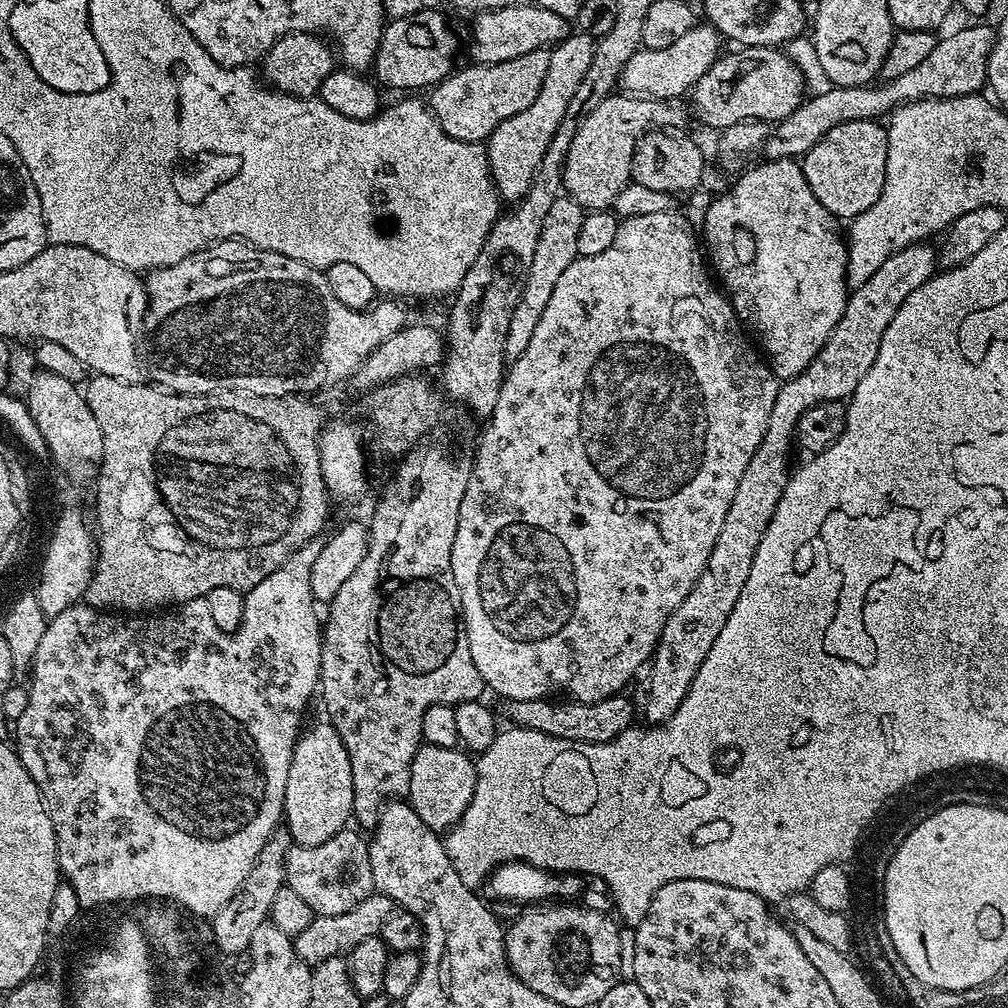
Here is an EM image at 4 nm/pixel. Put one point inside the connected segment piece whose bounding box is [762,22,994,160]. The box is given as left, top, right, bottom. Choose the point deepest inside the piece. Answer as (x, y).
(958, 66)

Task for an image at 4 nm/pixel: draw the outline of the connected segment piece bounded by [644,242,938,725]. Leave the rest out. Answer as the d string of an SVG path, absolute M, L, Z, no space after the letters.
M928 242L911 244L890 254L862 286L852 288L842 318L838 318L838 326L834 326L814 362L810 362L802 374L781 383L766 422L766 434L754 458L750 458L750 466L746 466L738 490L734 490L734 502L730 502L730 510L726 510L726 522L722 522L718 542L714 542L714 550L710 550L706 570L702 570L698 582L694 582L690 594L682 598L674 614L670 614L647 665L648 705L644 716L649 725L664 723L682 706L682 698L686 698L686 690L690 690L698 666L702 666L706 654L710 654L714 638L718 638L722 626L726 626L726 618L730 618L730 610L734 610L734 602L738 602L738 594L742 594L742 586L746 586L758 542L762 542L762 534L766 534L766 526L772 520L790 475L788 451L794 448L796 427L802 414L822 402L847 401L858 382L866 378L866 370L874 366L878 346L882 346L882 334L886 334L886 326L890 326L894 314L898 314L898 306L938 271L938 252L930 245Z

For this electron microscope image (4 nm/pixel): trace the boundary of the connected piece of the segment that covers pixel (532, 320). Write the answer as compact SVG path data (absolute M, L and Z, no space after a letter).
M562 194L550 206L546 218L542 222L542 235L538 238L538 246L534 250L534 262L530 266L530 274L526 274L526 286L522 286L522 298L518 298L518 306L514 306L514 315L510 318L510 330L506 330L505 361L511 362L522 358L530 337L542 319L542 310L554 295L554 286L558 278L570 267L578 256L578 233L582 231L582 222L586 209L567 194Z

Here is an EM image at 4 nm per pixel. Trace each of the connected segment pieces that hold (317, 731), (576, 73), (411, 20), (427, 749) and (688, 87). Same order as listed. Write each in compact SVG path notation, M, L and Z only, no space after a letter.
M327 722L301 731L290 762L290 774L286 778L283 823L293 841L302 846L322 846L334 834L345 831L353 819L354 782L350 774L350 758L342 738Z
M581 30L573 31L555 45L550 51L550 70L546 70L546 82L542 82L538 98L534 98L526 110L514 114L514 118L506 118L506 122L488 135L488 175L501 201L519 202L530 190L536 170L546 154L546 146L550 146L550 138L558 130L562 118L566 118L566 106L570 106L570 98L574 98L578 86L582 86L582 78L586 78L590 62L594 62L595 49L596 40Z
M436 8L389 19L384 25L384 33L376 51L375 83L380 86L385 84L388 88L431 89L453 75L457 67L456 51L459 48L460 40L456 37L455 30Z
M421 743L410 766L407 803L412 805L414 814L418 814L418 818L422 818L426 826L430 826L430 830L438 834L447 833L449 828L453 828L460 821L462 814L466 814L470 798L474 798L477 775L477 765L467 751L459 747L447 748Z
M698 22L678 42L671 46L662 46L662 50L650 50L641 46L626 62L620 75L619 87L625 93L641 97L646 100L676 100L680 95L691 93L692 87L714 66L714 62L722 54L722 37L719 32L707 22Z

